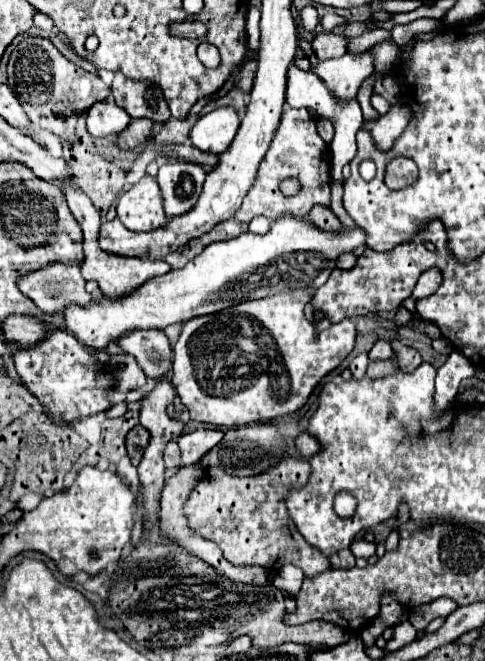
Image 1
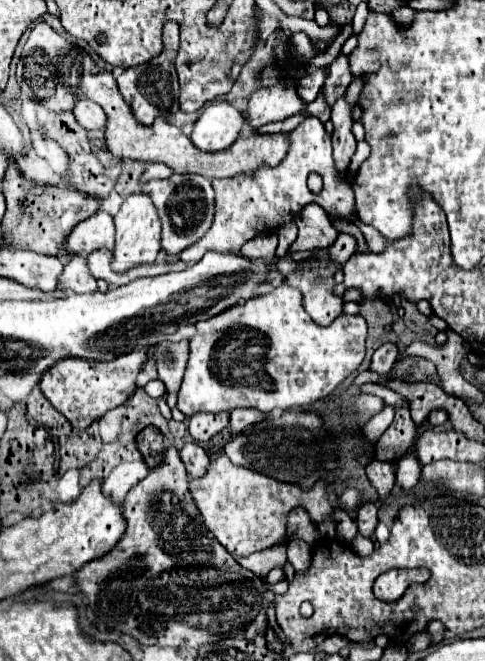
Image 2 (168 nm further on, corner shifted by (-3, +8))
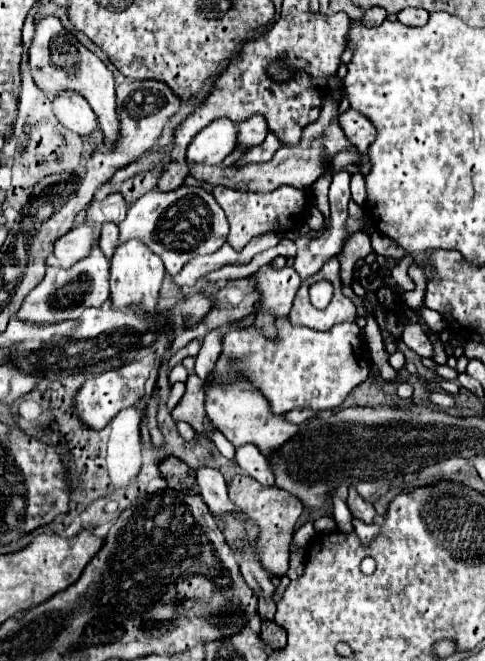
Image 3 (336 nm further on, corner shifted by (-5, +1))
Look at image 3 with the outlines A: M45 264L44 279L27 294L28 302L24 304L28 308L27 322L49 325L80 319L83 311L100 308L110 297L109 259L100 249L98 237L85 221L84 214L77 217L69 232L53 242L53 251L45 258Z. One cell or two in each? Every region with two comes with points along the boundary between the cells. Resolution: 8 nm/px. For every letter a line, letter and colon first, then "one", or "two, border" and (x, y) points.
A: two, border (97, 240), (91, 244), (86, 255), (68, 267), (47, 267)

